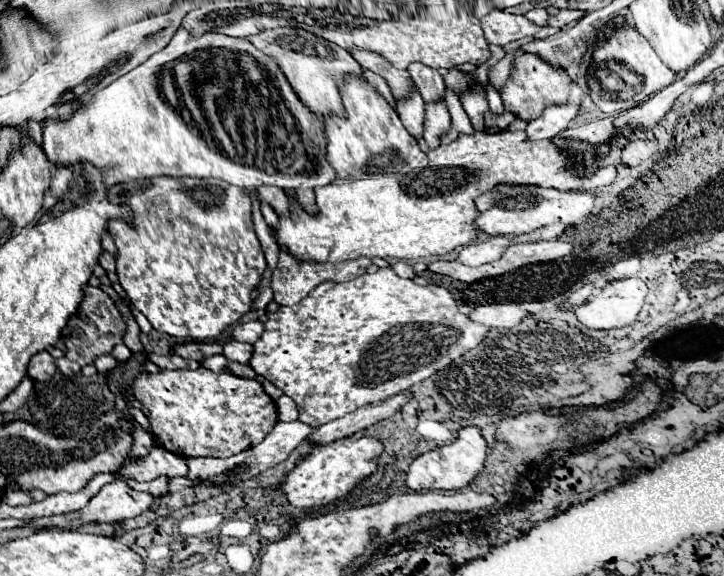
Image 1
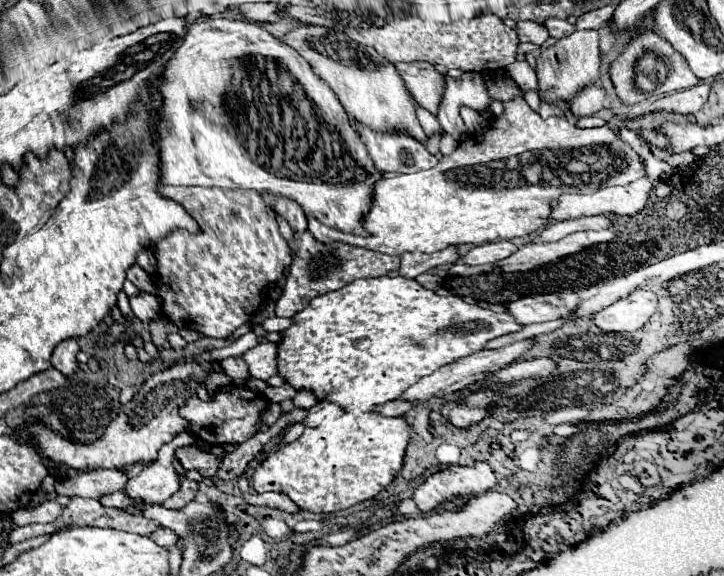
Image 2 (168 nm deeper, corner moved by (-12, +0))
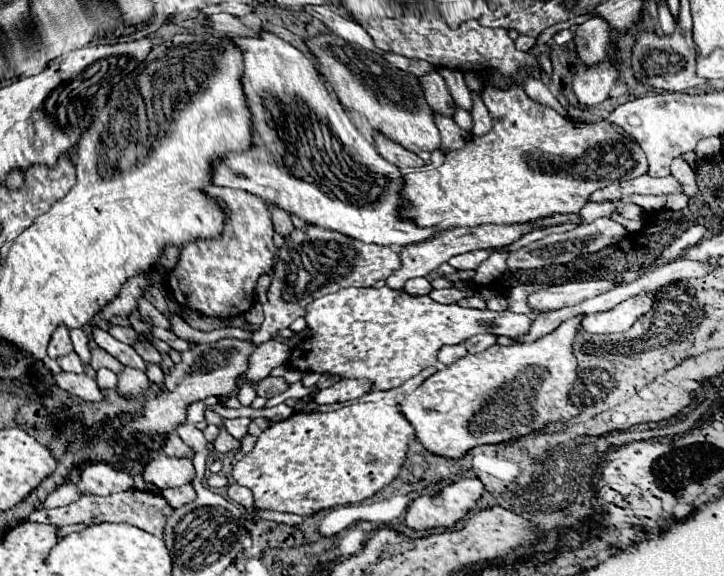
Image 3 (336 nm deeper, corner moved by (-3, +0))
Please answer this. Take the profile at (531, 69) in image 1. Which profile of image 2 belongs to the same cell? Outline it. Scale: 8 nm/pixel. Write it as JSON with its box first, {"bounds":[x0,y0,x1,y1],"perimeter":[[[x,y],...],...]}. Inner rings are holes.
{"bounds":[538,30,600,100],"perimeter":[[[576,30],[572,36],[558,40],[554,46],[546,48],[538,58],[538,80],[540,80],[540,98],[570,100],[578,90],[592,84],[600,78],[600,36],[596,30]]]}

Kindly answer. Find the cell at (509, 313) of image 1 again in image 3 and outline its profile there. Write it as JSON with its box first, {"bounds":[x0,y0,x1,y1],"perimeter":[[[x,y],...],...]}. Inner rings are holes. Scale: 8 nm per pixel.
{"bounds":[527,280,615,314],"perimeter":[[[593,280],[593,282],[569,282],[559,286],[549,286],[545,290],[535,290],[529,294],[527,304],[535,314],[561,310],[567,306],[577,306],[583,300],[595,298],[607,290],[615,288],[615,280]]]}

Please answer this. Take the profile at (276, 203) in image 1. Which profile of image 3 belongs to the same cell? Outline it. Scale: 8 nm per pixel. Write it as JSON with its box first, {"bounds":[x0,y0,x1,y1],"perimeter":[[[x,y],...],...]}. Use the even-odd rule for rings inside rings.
{"bounds":[269,206,295,236],"perimeter":[[[269,206],[269,212],[271,212],[271,218],[273,218],[273,226],[279,234],[287,236],[287,234],[291,234],[291,230],[295,230],[295,226],[291,222],[291,216],[285,210],[281,210],[277,206]]]}

